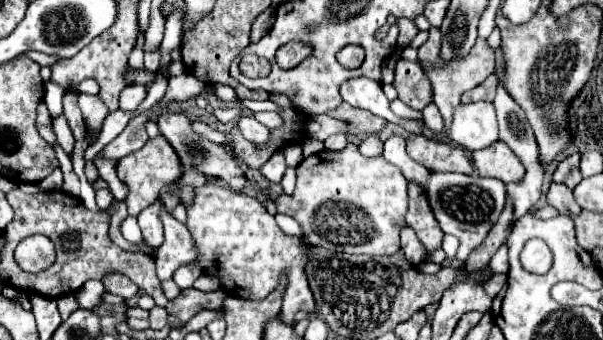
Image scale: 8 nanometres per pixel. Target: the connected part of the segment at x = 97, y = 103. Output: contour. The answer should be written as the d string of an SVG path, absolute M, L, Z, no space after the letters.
M78 93L78 107L82 111L84 123L88 131L100 131L102 123L108 115L108 107L104 105L104 101L98 95L86 95L86 93Z

